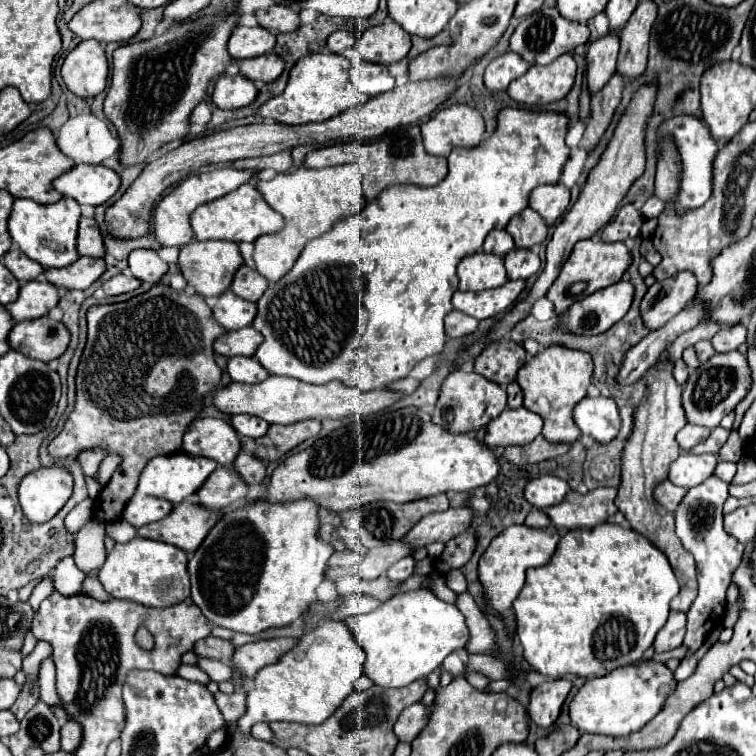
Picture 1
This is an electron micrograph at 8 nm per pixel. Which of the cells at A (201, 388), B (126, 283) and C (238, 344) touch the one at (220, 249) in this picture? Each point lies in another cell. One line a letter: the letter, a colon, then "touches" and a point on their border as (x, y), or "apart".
A: touches (198, 293)
B: apart
C: apart

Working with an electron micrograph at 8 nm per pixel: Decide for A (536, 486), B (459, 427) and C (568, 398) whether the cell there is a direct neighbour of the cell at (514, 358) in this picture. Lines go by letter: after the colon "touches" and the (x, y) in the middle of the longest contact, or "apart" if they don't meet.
A: apart
B: touches (488, 379)
C: touches (520, 368)

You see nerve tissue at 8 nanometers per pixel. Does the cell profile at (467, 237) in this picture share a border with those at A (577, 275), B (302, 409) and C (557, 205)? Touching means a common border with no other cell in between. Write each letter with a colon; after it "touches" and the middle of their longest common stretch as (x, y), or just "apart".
A: apart
B: touches (357, 387)
C: touches (537, 187)

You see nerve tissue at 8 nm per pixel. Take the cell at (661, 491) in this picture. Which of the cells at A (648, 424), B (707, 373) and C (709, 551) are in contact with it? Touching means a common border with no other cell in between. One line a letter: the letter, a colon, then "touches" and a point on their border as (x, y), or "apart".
A: touches (656, 502)
B: apart
C: touches (679, 501)

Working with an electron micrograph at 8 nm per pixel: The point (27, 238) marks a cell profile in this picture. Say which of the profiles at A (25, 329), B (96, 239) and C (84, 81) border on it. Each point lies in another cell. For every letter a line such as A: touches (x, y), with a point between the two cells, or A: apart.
A: apart
B: touches (76, 237)
C: apart

